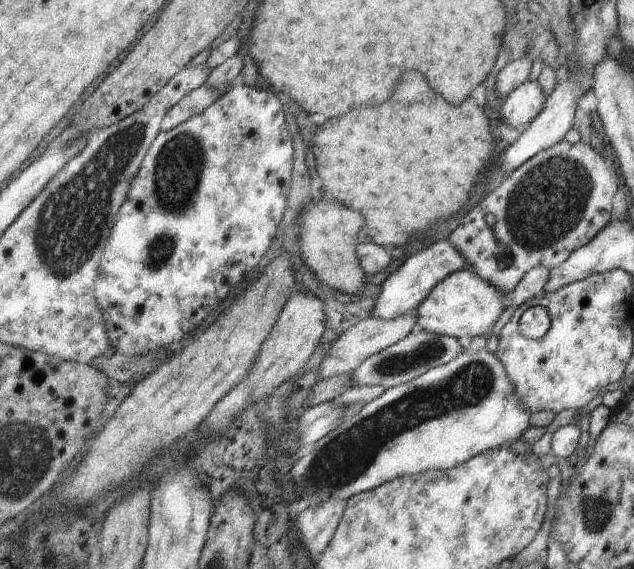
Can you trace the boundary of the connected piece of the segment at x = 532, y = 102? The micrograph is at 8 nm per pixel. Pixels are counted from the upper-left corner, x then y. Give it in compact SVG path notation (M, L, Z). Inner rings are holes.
M539 80L523 82L515 92L501 104L501 110L496 122L505 122L508 127L519 128L530 124L539 117L547 104L547 92L539 84Z

